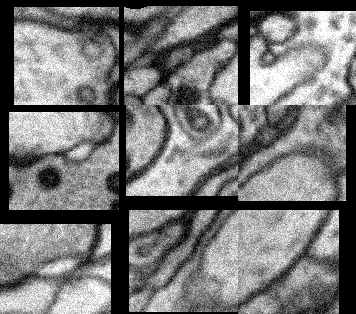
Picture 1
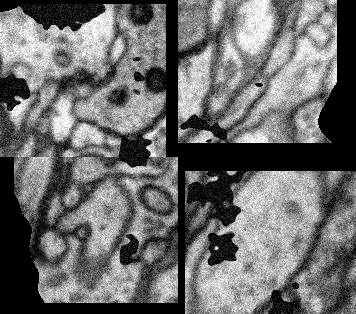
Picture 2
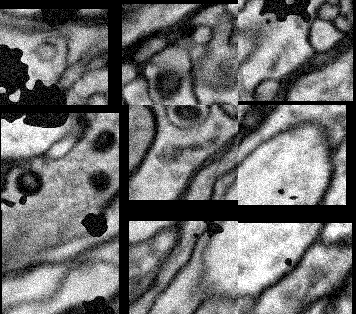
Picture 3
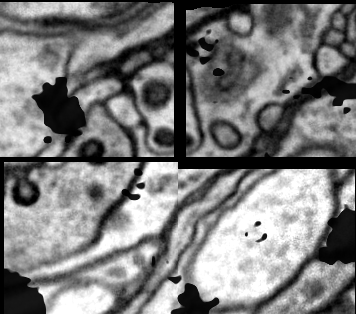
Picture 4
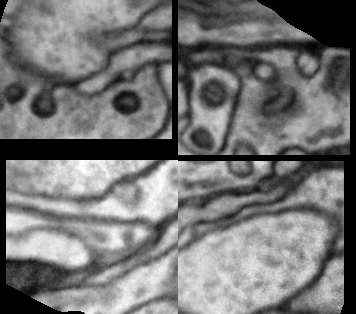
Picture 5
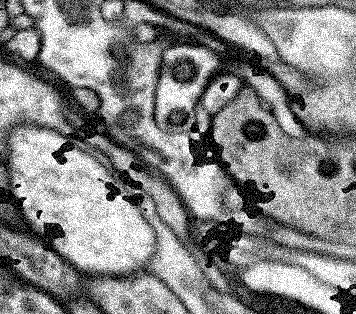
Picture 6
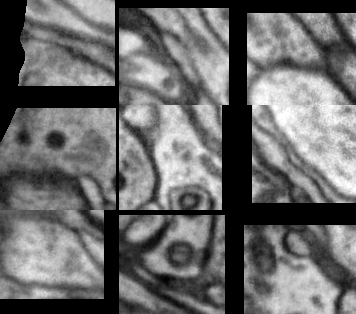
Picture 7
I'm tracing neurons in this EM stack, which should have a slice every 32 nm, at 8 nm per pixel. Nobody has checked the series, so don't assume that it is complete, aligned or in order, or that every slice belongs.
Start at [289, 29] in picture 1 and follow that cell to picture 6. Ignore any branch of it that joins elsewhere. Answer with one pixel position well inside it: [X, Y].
[112, 7]

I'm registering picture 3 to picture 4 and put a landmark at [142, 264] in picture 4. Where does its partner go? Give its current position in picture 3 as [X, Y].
[156, 257]

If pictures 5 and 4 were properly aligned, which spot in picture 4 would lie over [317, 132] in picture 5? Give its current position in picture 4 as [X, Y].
[279, 82]

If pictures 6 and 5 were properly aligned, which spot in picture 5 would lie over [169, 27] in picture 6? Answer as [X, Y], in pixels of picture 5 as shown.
[246, 58]

